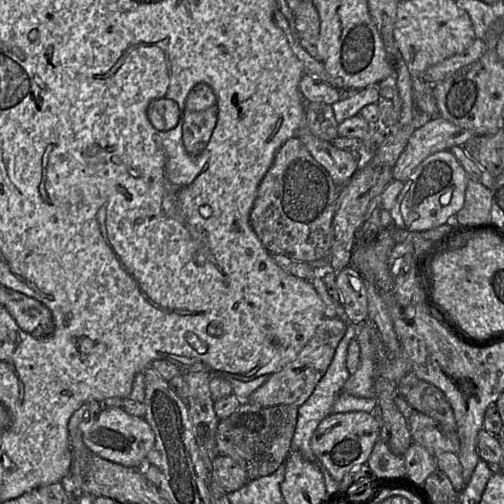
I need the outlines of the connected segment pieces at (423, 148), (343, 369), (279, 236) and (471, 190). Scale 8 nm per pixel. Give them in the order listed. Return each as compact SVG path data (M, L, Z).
M441 117L424 119L410 135L405 149L393 166L393 180L405 182L428 156L454 146L463 146L474 136L476 135L471 130Z
M347 322L347 330L335 350L334 357L327 371L320 379L320 381L316 385L315 389L313 390L309 398L302 405L298 407L297 423L291 443L291 450L294 450L296 445L300 446L301 449L305 452L307 460L310 461L312 464L316 465L317 469L322 474L324 478L323 480L326 483L326 485L328 485L328 487L334 487L334 488L339 488L339 483L336 482L331 477L329 472L316 460L316 457L311 450L310 442L311 442L311 437L314 431L316 430L317 426L319 425L319 423L323 419L325 419L328 415L331 414L335 399L337 398L343 385L350 376L350 373L346 366L347 349L350 341L356 337L356 334L357 334L357 325L352 322Z
M292 137L279 148L258 187L250 225L271 254L303 262L327 260L334 241L332 224L340 189L304 144Z
M469 178L464 205L454 216L453 225L457 224L466 229L486 224L492 221L490 220L491 207L491 190Z

